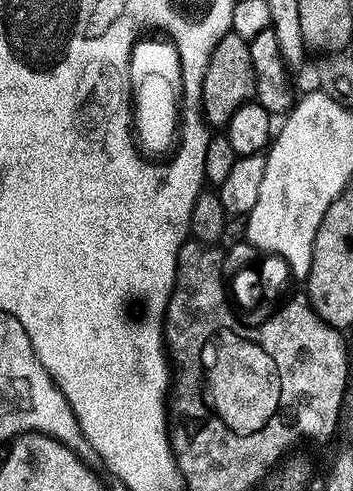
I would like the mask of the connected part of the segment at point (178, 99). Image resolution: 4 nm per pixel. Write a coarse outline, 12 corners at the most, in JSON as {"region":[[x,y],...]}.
{"region":[[133,33],[129,141],[169,163],[185,149],[182,35]]}

